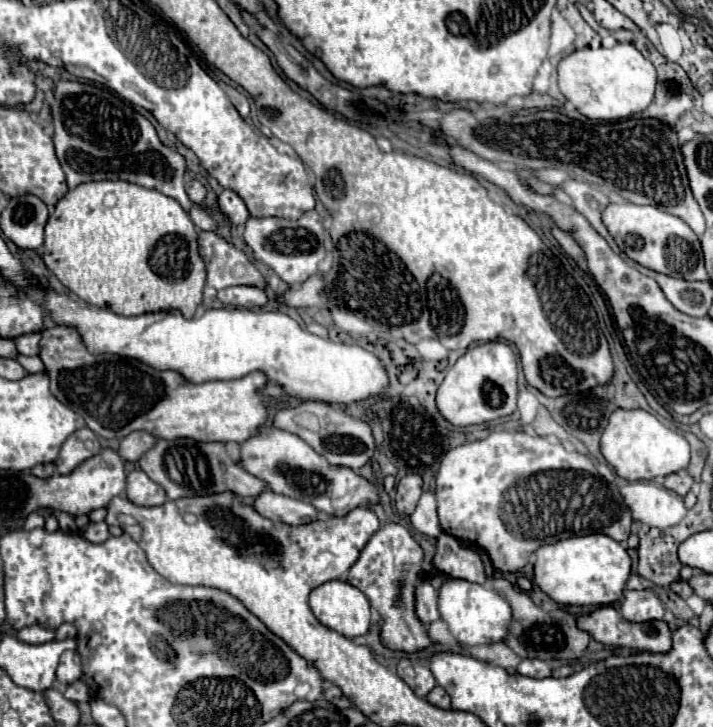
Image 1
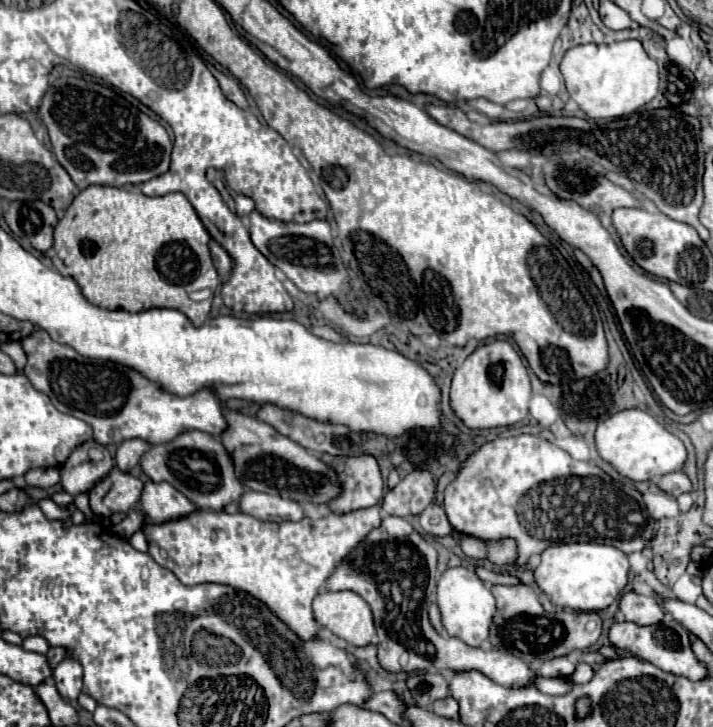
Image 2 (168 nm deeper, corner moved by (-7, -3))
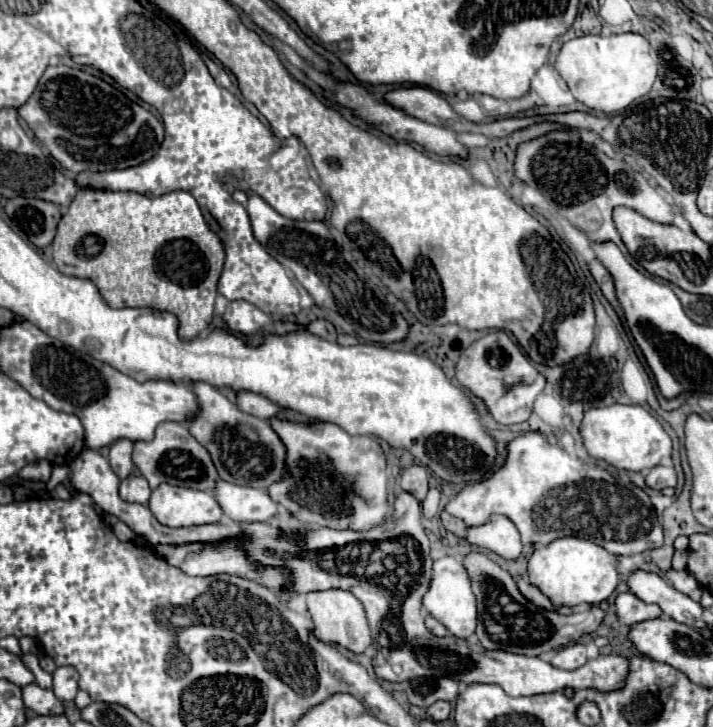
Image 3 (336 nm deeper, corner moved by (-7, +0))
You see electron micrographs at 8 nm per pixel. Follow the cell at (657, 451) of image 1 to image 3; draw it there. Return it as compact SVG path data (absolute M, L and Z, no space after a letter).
M609 405L601 409L589 409L581 423L581 435L589 455L607 461L609 465L625 471L647 471L653 469L673 453L673 441L661 423L645 411L641 405Z

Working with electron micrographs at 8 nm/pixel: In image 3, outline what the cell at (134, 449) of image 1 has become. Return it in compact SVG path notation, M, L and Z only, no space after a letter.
M121 439L121 441L115 441L111 445L111 469L121 479L125 479L131 473L131 469L133 469L131 453L133 453L133 441Z

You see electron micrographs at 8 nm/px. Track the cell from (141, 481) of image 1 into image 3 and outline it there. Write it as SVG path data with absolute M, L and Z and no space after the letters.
M159 485L153 489L147 507L161 525L167 527L191 527L217 523L223 511L213 493L185 489L177 485Z

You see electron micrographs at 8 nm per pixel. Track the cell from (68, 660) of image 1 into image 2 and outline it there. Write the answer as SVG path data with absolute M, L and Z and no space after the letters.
M63 660L53 670L55 688L67 702L75 702L77 696L81 694L81 678L83 678L83 668L75 660Z

